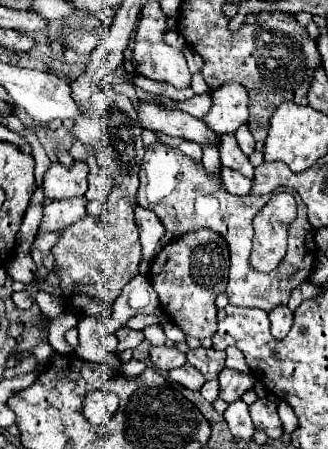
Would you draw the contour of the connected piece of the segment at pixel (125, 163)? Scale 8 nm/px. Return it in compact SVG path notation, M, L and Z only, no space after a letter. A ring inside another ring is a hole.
M85 78L71 84L73 98L81 104L83 116L75 118L73 134L83 144L95 150L99 166L113 182L113 190L105 202L105 212L99 218L85 216L73 226L63 230L61 240L53 246L55 266L61 274L61 290L65 296L85 294L91 298L101 298L113 304L121 294L121 288L139 274L141 244L139 232L133 220L135 194L139 188L139 166L143 160L143 126L137 122L137 112L131 100L115 90L105 90L99 86L87 86Z

